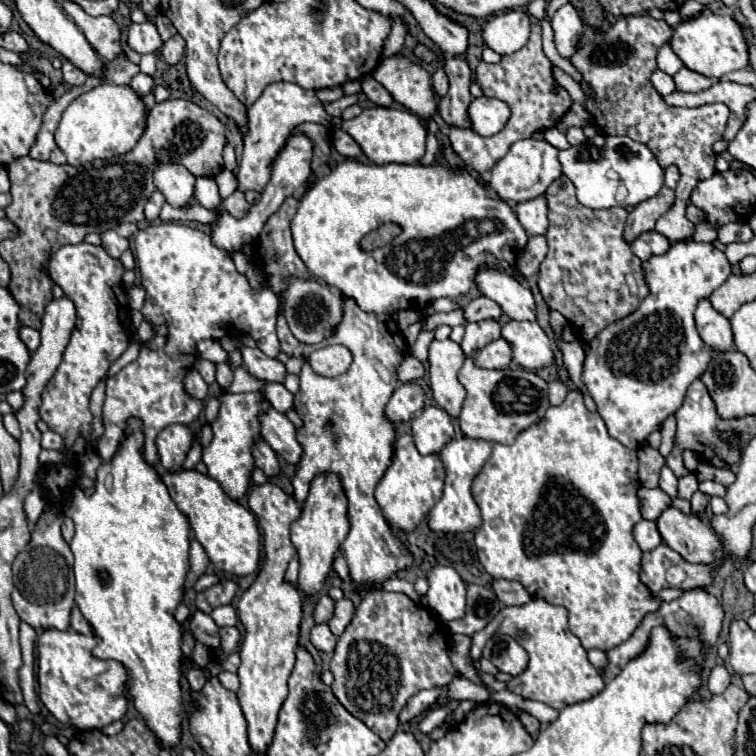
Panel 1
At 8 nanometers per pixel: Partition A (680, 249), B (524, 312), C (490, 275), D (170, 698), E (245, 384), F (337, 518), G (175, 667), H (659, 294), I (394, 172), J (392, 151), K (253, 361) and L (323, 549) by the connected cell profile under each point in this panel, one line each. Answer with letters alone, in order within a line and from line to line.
A H
B C
D G
E
F L
I
J
K

